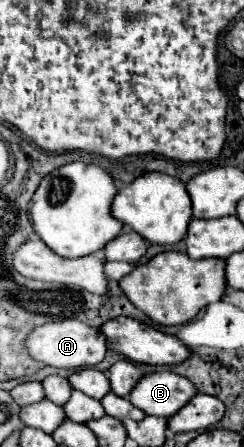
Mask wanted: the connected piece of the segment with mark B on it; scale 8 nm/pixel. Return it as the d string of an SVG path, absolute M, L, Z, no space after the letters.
M158 370L158 372L144 374L128 394L128 400L144 414L170 418L194 394L196 388L190 384L190 380L168 370Z

